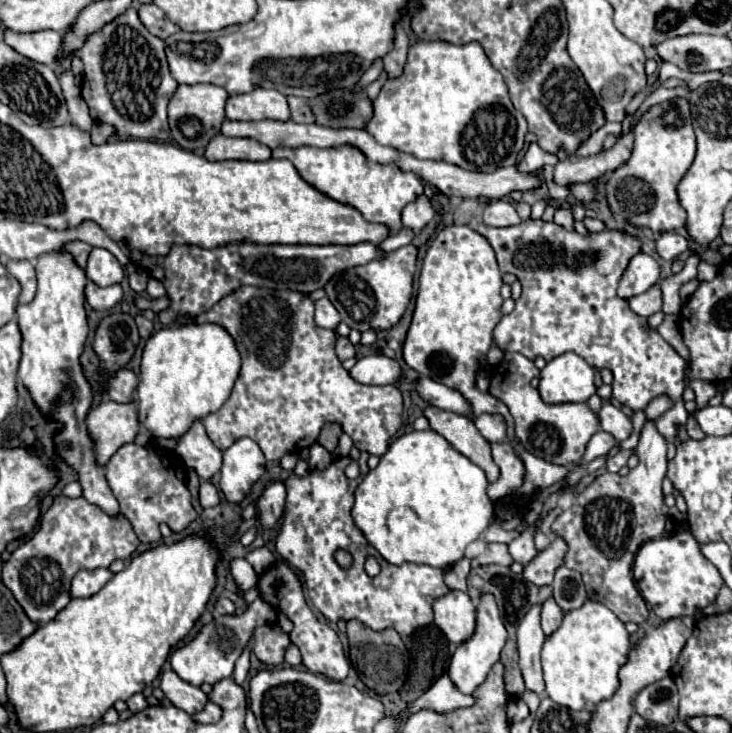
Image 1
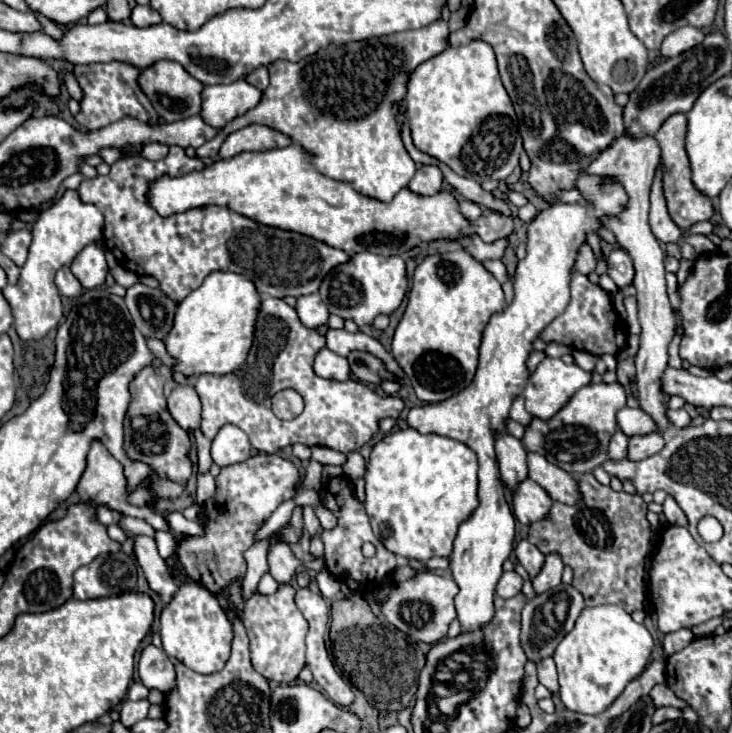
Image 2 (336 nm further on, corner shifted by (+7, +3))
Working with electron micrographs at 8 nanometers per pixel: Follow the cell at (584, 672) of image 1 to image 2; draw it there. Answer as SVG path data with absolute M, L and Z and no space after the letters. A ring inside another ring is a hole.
M603 604L603 606L595 606L595 608L585 608L581 612L581 616L577 618L575 628L559 642L559 646L555 648L555 654L553 654L557 672L559 672L561 702L569 710L581 712L581 714L603 712L625 690L625 686L645 670L651 650L653 650L653 638L651 638L649 630L643 624L633 622L633 618L621 606Z

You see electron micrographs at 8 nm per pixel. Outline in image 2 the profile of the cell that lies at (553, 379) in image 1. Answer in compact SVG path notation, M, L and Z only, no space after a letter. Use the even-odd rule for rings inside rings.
M545 358L539 362L537 370L529 376L523 396L525 396L525 410L531 416L537 416L541 420L549 420L561 406L567 404L567 400L583 386L591 382L591 372L581 370L577 364L565 364L561 358Z

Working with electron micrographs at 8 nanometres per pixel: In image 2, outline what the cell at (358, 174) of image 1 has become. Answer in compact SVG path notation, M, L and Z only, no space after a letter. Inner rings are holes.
M437 20L437 22L433 22L425 28L417 28L417 30L397 32L397 34L369 38L369 40L361 40L361 42L349 42L343 46L329 46L325 50L319 50L313 56L303 58L297 64L279 60L269 66L271 84L267 90L263 90L261 102L253 110L249 110L243 116L229 122L219 136L215 136L213 140L199 146L197 156L215 158L219 152L219 146L223 144L227 134L231 134L239 128L245 128L249 124L261 124L261 126L269 126L273 130L287 134L295 144L305 148L305 152L311 156L313 166L321 174L325 174L333 180L351 184L351 188L363 196L375 198L379 202L391 202L393 196L401 188L405 188L415 174L415 162L403 148L391 106L397 100L405 98L405 84L407 84L409 74L421 62L425 62L431 56L445 50L447 36L449 36L447 22Z

